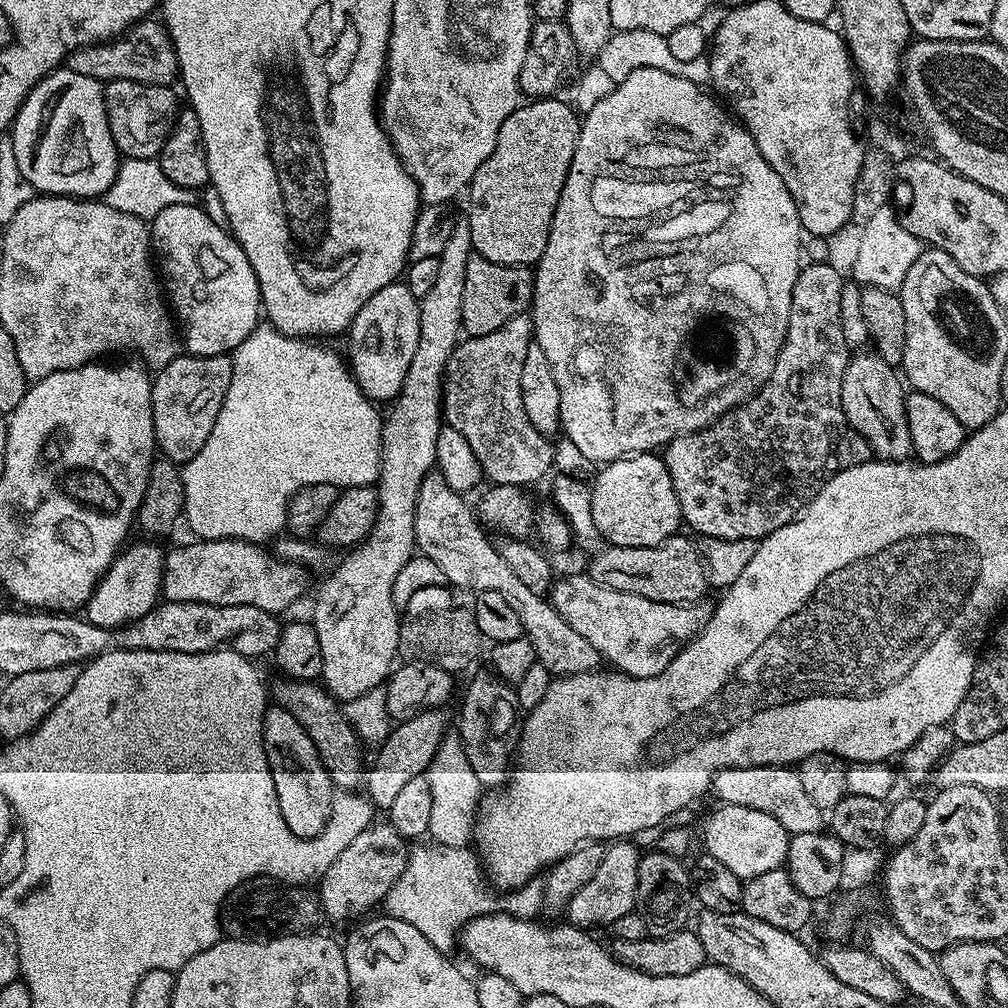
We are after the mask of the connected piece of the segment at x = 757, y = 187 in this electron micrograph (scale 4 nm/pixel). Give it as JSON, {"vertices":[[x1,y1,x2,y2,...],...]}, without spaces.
{"vertices":[[639,68,634,70,634,74,630,74,630,78,617,84,613,92,606,94,606,98,602,98,602,102,598,102,598,106,594,106,594,110,583,113,574,158,570,162,570,170,566,174,566,182,562,186,560,201,554,210,554,218,550,226,550,238,546,242,546,250,542,250,542,258,536,261,534,265,532,306,530,309,534,343,542,346,546,358,550,358,550,366,554,370,554,382,558,382,560,427,563,435,570,442,574,442,574,446,578,446,578,450,582,450,582,454,586,454,586,458,590,458,593,465,596,466,603,466,611,460,622,460,624,456,635,456,642,452,655,453,657,450,663,449,664,445,671,442,676,436,686,436,689,432,697,432,700,428,707,428,708,425,715,424,721,416,743,404,745,400,756,395,763,388,774,370,774,362,778,358,780,347,784,345,784,335,790,322,790,302,792,301,794,282,802,267,802,259,800,260,802,229,798,210,794,206,794,198,790,194,790,190,786,190,782,178,778,178,778,174,774,174,770,162,766,162,766,158,762,158,762,154,758,150,754,138,748,133,748,129,740,123,739,119,729,115,725,105,711,91,708,91,709,93,703,92,699,86,701,87,696,80,687,80,678,74,670,74,666,70]]}

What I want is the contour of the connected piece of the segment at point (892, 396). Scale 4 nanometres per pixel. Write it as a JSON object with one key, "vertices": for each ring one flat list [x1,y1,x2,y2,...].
{"vertices":[[860,350,849,359,846,374,842,374,842,410,848,425,866,438,873,457,904,462,912,456,910,426,906,426,905,395,901,373,875,351]]}

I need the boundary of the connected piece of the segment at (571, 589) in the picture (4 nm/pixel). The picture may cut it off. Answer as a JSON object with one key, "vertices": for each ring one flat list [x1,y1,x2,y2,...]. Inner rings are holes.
{"vertices":[[586,574,564,576,561,580,559,577,550,589,550,603,594,650,598,650,601,658,612,663,609,665,615,671,638,678,662,674,712,617,712,608,707,603,654,602,638,594,610,590,610,586,596,584]]}

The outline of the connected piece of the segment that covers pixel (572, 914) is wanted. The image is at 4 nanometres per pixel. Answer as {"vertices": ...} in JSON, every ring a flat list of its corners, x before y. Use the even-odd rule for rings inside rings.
{"vertices":[[630,840,613,841,604,851,602,863,597,873,571,898,566,909,567,921,576,928,597,930,600,926,610,926,618,918,632,912,636,905,637,876,641,851]]}

